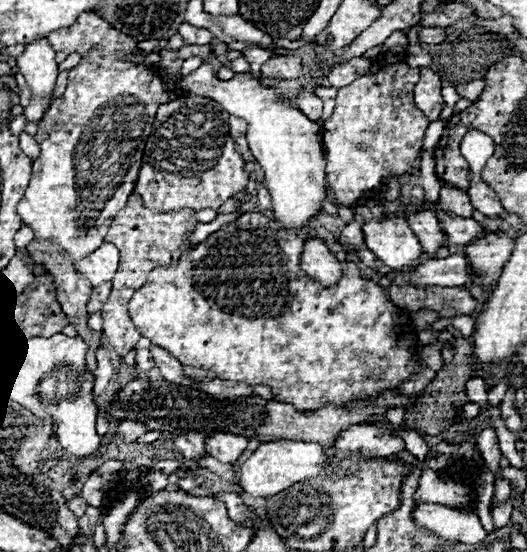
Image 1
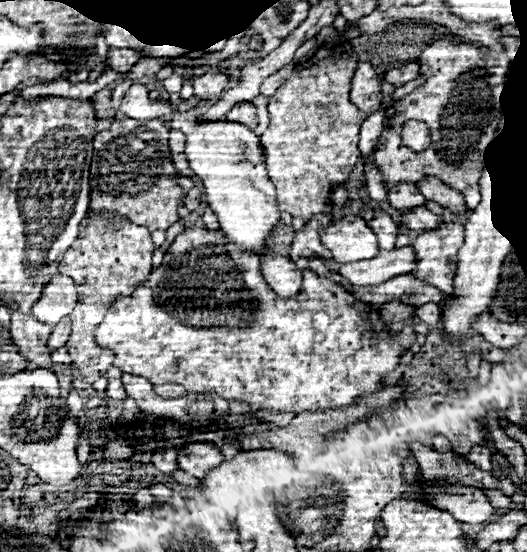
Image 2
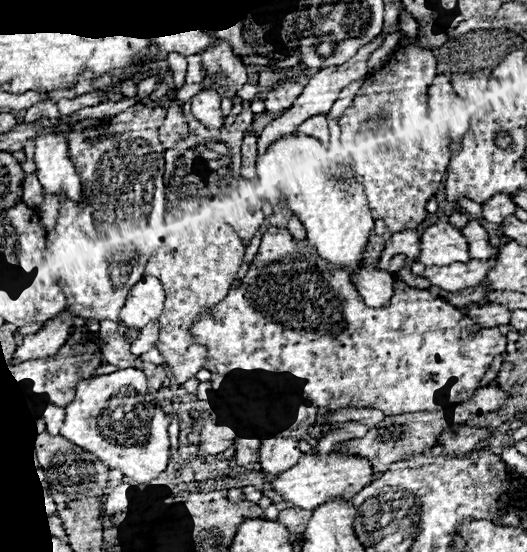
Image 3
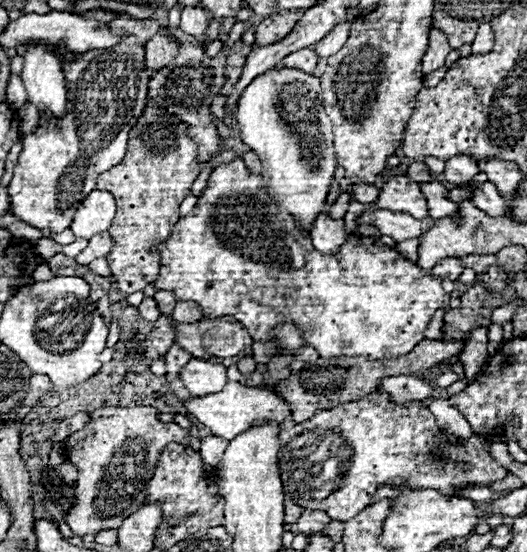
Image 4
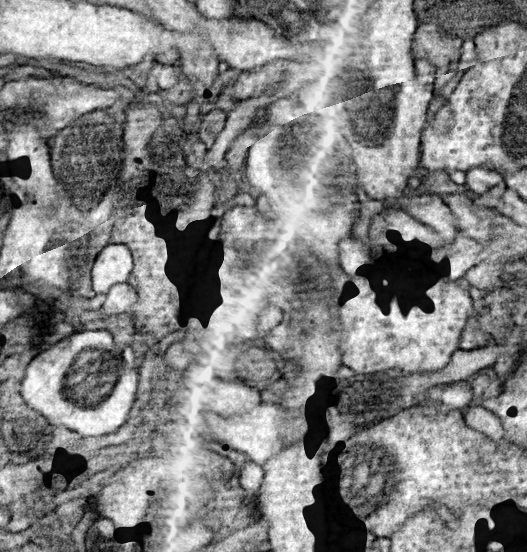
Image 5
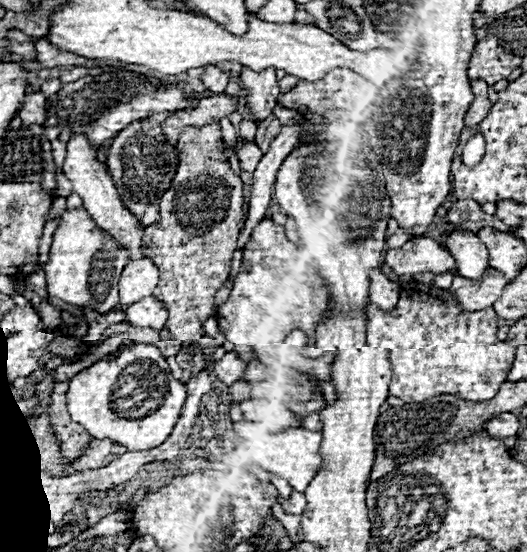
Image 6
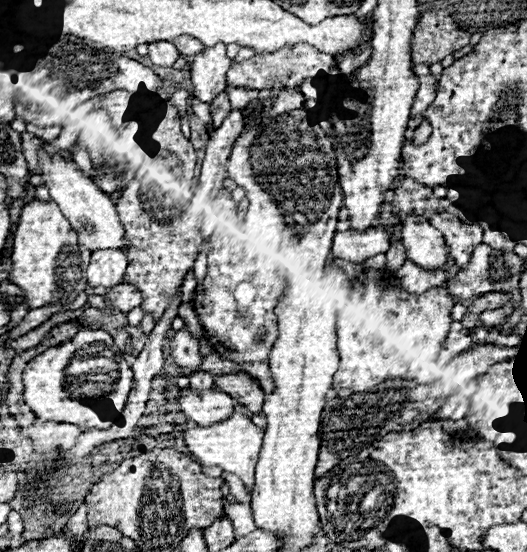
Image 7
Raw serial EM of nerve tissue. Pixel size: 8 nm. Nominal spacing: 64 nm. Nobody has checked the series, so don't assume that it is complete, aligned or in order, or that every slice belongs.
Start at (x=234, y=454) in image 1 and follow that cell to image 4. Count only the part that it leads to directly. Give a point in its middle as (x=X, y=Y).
(x=201, y=379)

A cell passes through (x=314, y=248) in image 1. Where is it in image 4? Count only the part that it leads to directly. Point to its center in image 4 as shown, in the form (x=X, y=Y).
(x=329, y=235)

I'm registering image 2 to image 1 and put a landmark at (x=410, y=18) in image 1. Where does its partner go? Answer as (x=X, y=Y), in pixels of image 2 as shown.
(x=335, y=15)

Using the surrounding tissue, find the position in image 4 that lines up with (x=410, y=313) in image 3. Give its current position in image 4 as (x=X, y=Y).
(x=356, y=259)

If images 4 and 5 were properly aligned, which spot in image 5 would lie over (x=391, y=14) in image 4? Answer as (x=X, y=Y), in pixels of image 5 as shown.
(x=374, y=38)

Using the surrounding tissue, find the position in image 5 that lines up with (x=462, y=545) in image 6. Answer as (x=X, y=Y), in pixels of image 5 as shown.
(x=421, y=514)

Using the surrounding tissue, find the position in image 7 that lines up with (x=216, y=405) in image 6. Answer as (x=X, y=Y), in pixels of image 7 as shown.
(x=167, y=387)

